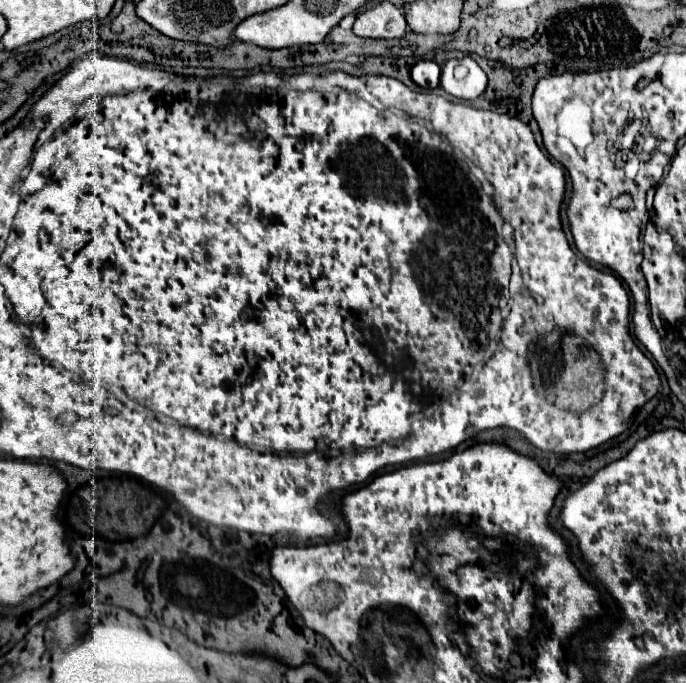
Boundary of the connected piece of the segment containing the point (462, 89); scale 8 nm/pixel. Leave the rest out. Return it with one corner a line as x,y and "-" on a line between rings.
460,57
450,59
442,67
440,85
446,93
458,97
458,99
476,99
484,93
488,85
488,77
482,71
482,67
472,57

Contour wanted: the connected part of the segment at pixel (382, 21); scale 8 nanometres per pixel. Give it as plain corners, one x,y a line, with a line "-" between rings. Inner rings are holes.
382,1
356,15
354,33
372,39
396,39
406,31
404,11
390,1

